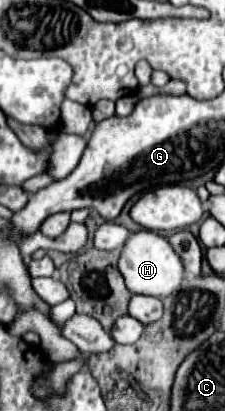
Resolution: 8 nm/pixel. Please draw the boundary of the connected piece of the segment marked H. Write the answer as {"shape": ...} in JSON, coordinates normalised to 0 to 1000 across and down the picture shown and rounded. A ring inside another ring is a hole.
{"shape":[[[604,562],[569,577],[551,591],[551,606],[524,630],[524,655],[560,684],[560,698],[578,713],[622,713],[622,718],[676,718],[676,723],[738,723],[747,713],[773,713],[809,679],[818,679],[818,650],[800,625],[782,625],[773,606],[756,591],[711,577],[684,562]]]}

